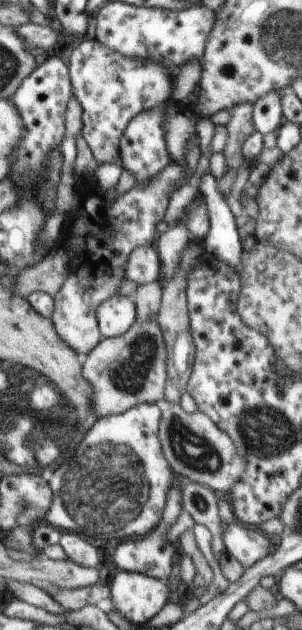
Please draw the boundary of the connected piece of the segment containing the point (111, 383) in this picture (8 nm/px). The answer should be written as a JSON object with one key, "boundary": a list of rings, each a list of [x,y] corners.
{"boundary":[[[161,280],[138,285],[132,298],[136,306],[135,322],[118,337],[102,341],[82,357],[81,374],[92,386],[93,418],[121,414],[139,403],[155,403],[164,398],[166,387],[166,344],[158,325],[158,310],[162,299]]]}

